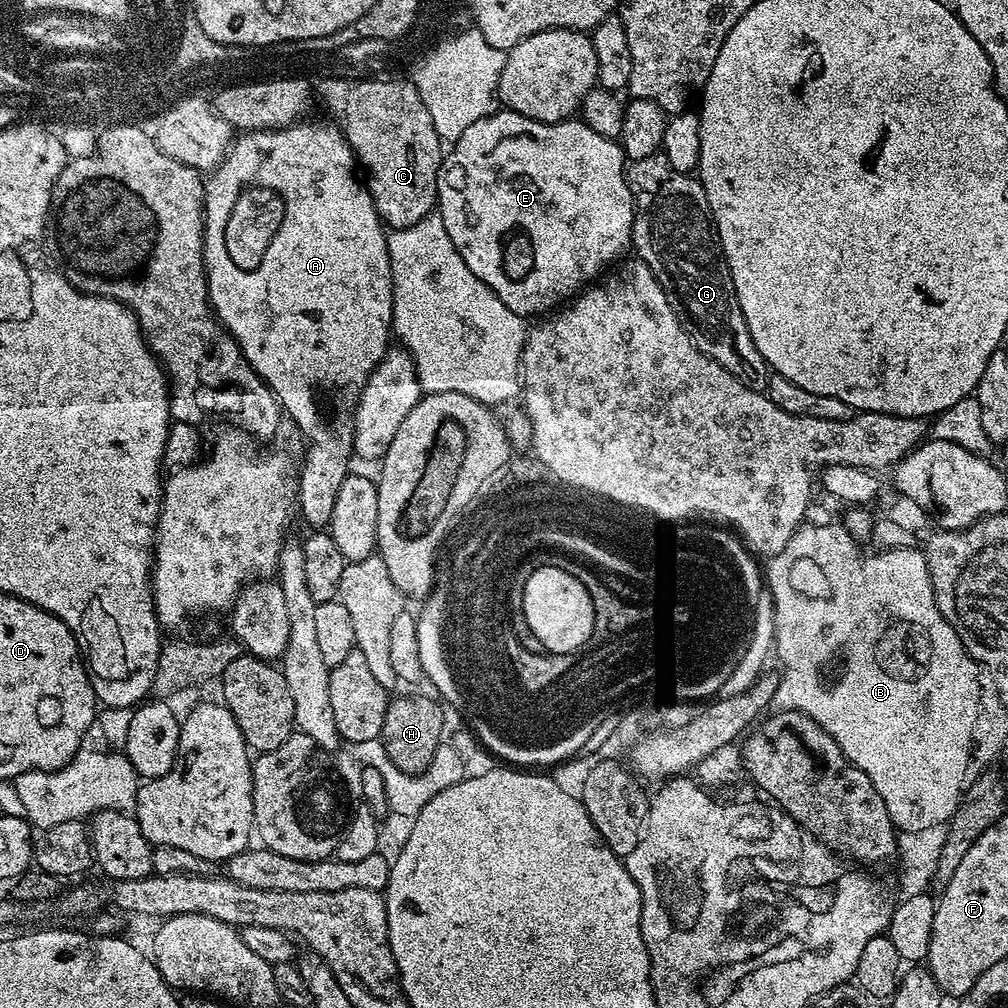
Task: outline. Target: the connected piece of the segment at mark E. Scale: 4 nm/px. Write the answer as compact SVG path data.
M497 110L486 118L478 118L478 122L468 127L449 148L452 149L449 152L447 149L443 157L442 175L436 183L438 211L446 226L446 234L450 234L450 242L458 246L458 254L462 254L462 262L466 262L466 266L470 266L470 270L474 270L474 274L478 274L478 278L482 278L482 282L486 282L486 286L490 286L490 290L494 290L494 294L498 294L498 298L502 298L502 302L506 302L506 306L514 310L514 314L531 318L531 316L539 317L541 314L551 313L557 306L575 297L585 286L591 285L609 265L619 261L625 255L624 251L629 251L632 242L634 208L628 185L624 150L613 137L603 136L590 130L590 126L586 126L583 119L569 118L561 120L559 124L543 124L517 112Z

